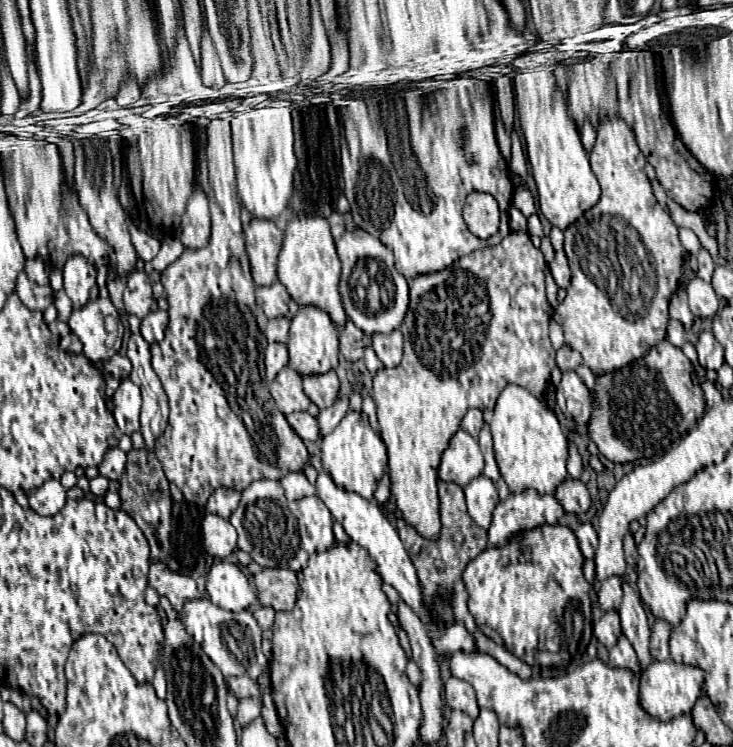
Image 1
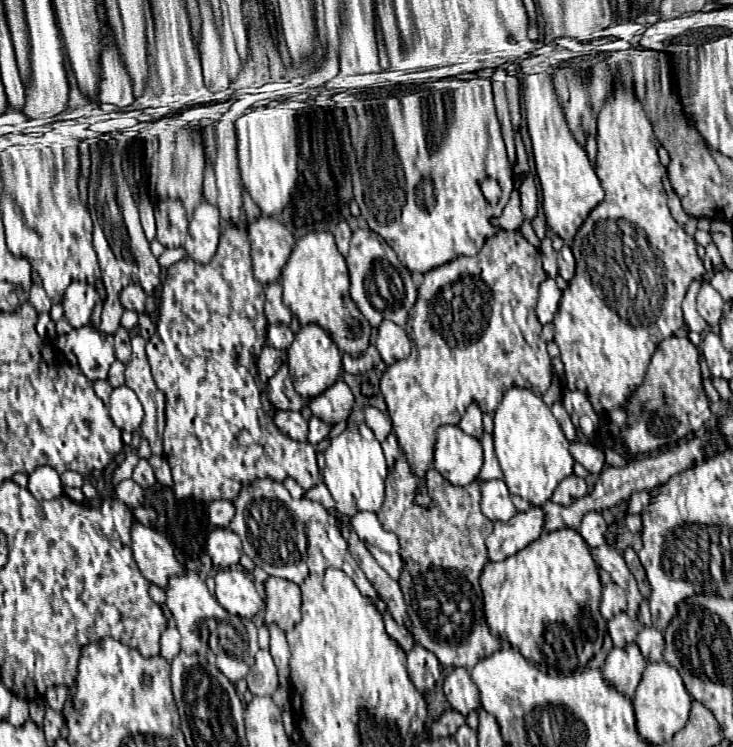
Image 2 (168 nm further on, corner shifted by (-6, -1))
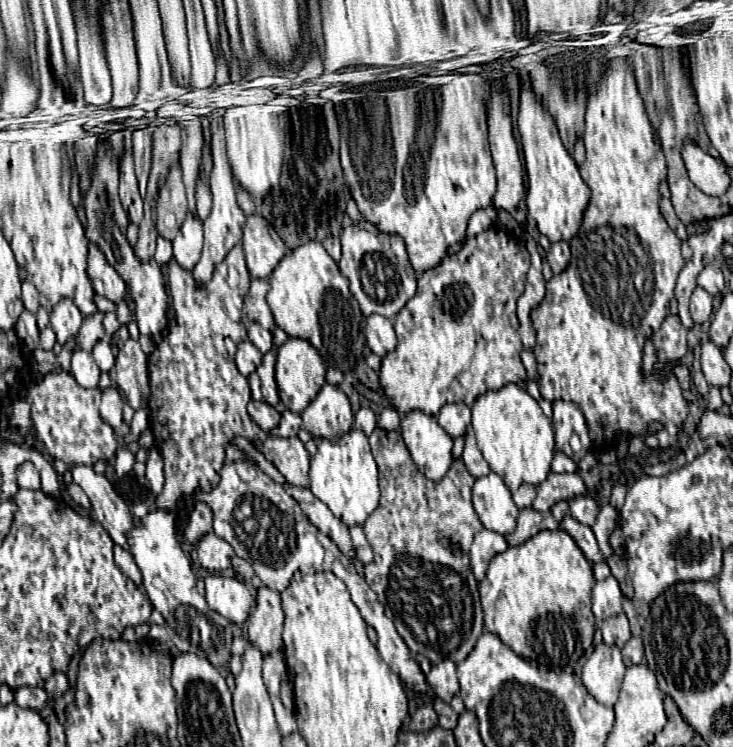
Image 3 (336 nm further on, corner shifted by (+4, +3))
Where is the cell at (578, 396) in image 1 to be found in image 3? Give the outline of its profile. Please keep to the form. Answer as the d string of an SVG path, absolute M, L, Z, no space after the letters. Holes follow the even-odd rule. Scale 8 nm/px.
M555 401L552 406L553 419L552 426L555 431L555 449L565 453L569 459L577 461L577 455L573 455L569 447L569 437L573 433L579 435L583 443L583 451L589 451L591 439L587 435L587 425L581 409L575 403L565 403L565 401Z

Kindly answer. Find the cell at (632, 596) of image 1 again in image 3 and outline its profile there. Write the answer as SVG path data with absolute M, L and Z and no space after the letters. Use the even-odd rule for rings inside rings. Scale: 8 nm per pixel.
M565 515L559 523L559 529L567 531L575 541L577 545L581 547L581 551L585 553L585 557L593 563L599 563L601 561L601 553L599 553L599 547L597 547L597 539L591 531L591 527L587 525L581 525L577 519L573 519L571 515Z

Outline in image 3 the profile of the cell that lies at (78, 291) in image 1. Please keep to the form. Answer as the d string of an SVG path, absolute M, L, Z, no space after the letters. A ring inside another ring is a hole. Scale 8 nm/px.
M63 299L61 303L57 303L51 311L51 329L55 331L59 345L65 345L69 339L73 339L81 323L83 323L81 311L69 299Z

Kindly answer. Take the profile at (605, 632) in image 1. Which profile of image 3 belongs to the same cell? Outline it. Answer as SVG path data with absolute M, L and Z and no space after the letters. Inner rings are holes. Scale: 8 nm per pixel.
M625 613L605 619L603 625L601 625L601 631L603 631L603 641L607 645L623 647L629 641L629 637L631 637L631 633L629 633L629 621L627 621Z

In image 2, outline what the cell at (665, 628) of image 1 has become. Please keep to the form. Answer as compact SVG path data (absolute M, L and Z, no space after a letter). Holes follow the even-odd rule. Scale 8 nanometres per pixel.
M643 627L639 631L637 645L647 661L663 661L665 641L663 641L663 633L657 631L655 627Z

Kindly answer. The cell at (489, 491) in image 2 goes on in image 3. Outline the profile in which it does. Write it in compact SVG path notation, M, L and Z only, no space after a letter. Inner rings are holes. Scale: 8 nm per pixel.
M493 471L485 477L475 479L473 507L481 523L495 533L507 535L513 533L513 529L517 527L521 509L515 505L503 479Z

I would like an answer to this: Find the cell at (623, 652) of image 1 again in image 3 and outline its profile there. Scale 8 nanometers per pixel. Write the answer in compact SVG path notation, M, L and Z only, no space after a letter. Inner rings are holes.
M597 645L589 661L583 665L581 681L585 689L601 703L613 707L619 697L621 681L625 675L625 665L621 659L621 649L615 645Z

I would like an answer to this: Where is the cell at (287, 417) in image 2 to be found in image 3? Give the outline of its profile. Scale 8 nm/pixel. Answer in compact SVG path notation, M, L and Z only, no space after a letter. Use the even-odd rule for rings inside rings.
M249 401L247 413L253 419L253 423L257 423L263 431L271 431L281 417L271 405L265 405L263 401Z

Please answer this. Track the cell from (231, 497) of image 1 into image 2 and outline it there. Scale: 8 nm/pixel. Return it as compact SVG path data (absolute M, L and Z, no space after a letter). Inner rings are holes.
M211 501L209 523L213 527L229 527L233 517L235 517L235 507L231 501Z

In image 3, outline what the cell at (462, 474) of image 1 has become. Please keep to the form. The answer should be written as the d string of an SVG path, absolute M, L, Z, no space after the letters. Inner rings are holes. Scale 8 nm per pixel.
M411 411L401 417L401 437L419 473L431 481L445 477L453 463L453 439L437 425L435 417Z

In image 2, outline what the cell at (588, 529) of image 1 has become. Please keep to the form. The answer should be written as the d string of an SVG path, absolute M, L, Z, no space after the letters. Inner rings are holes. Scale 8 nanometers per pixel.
M591 511L591 513L587 513L587 515L583 517L581 527L579 527L579 533L581 533L581 537L587 541L587 545L589 545L591 549L595 549L595 547L599 547L599 545L605 543L607 523L605 523L605 519L601 517L601 513Z

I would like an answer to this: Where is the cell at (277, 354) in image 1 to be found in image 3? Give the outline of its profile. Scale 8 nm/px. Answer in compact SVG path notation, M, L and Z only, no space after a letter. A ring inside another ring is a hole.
M241 341L241 345L237 345L237 351L235 351L235 365L237 365L239 373L247 377L259 367L261 357L263 355L259 353L259 349L253 343Z

